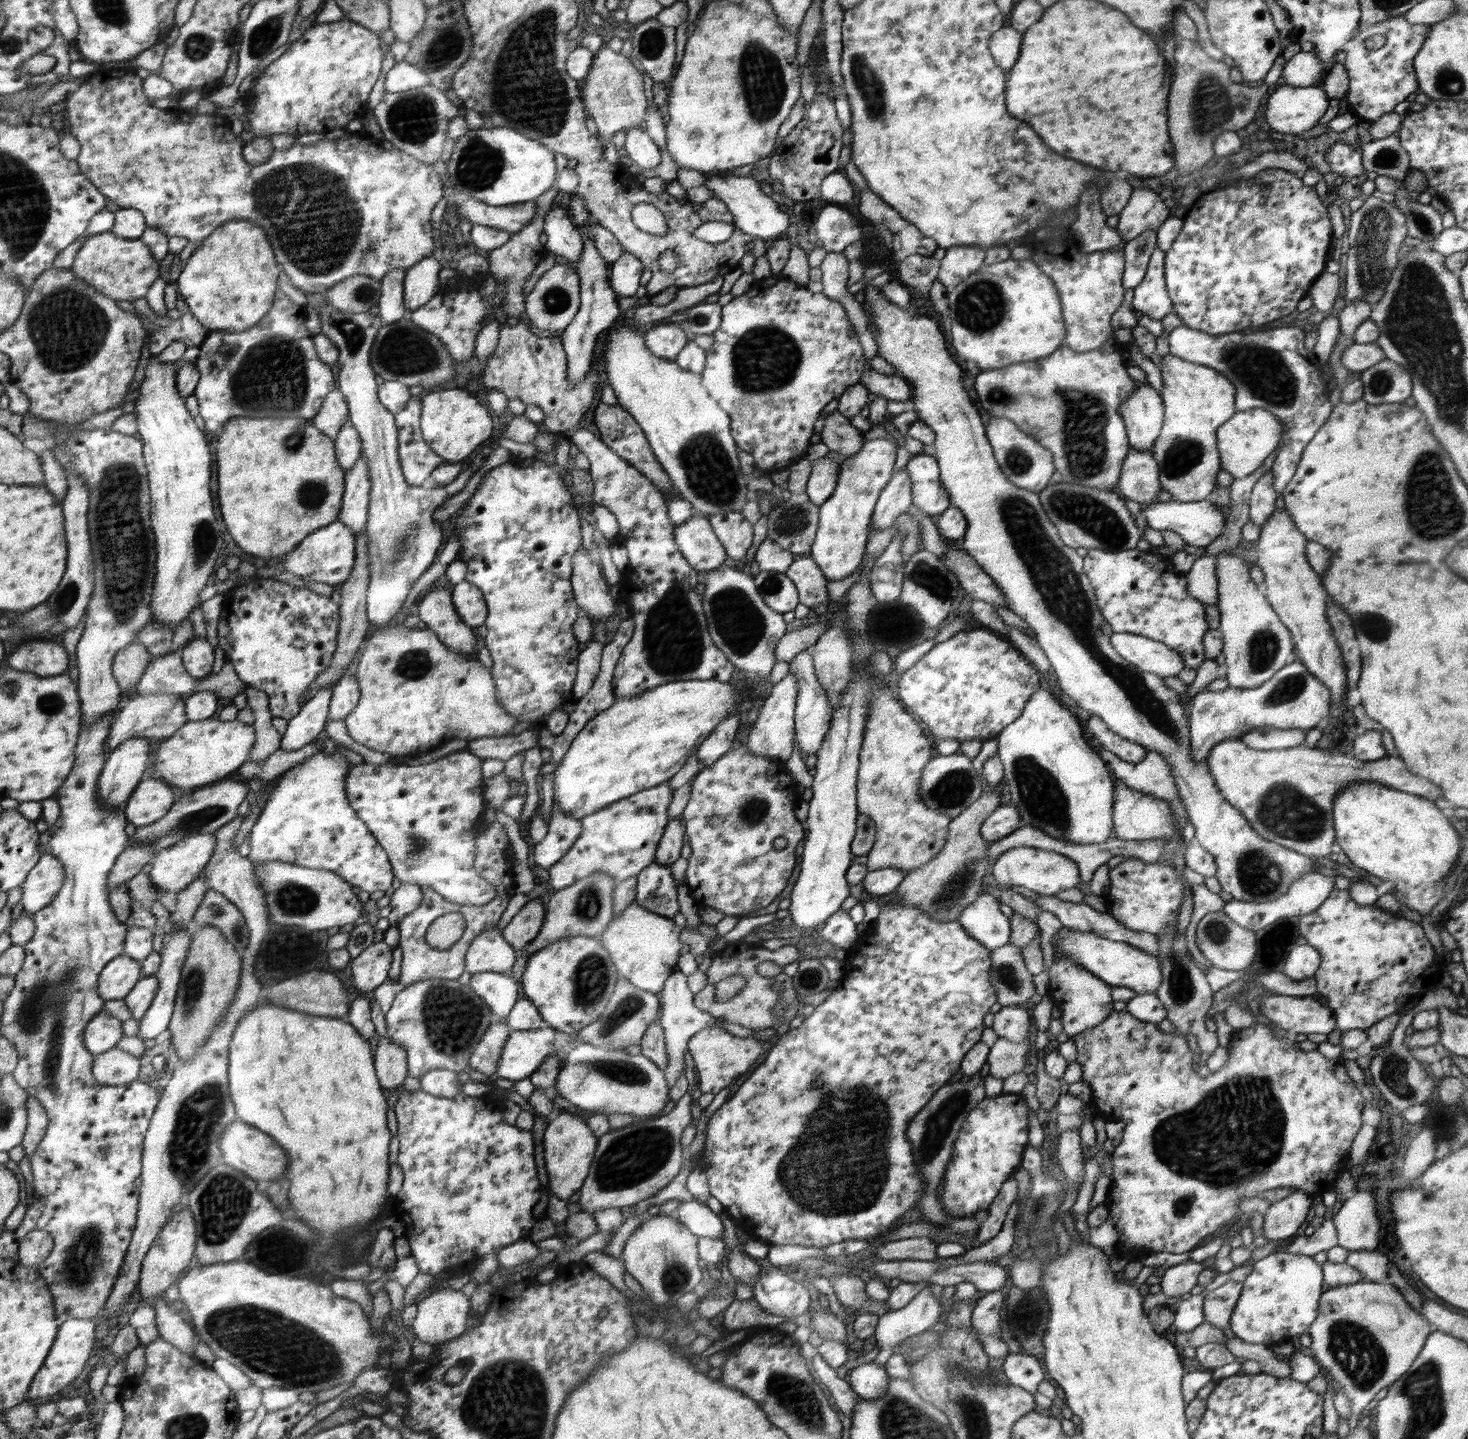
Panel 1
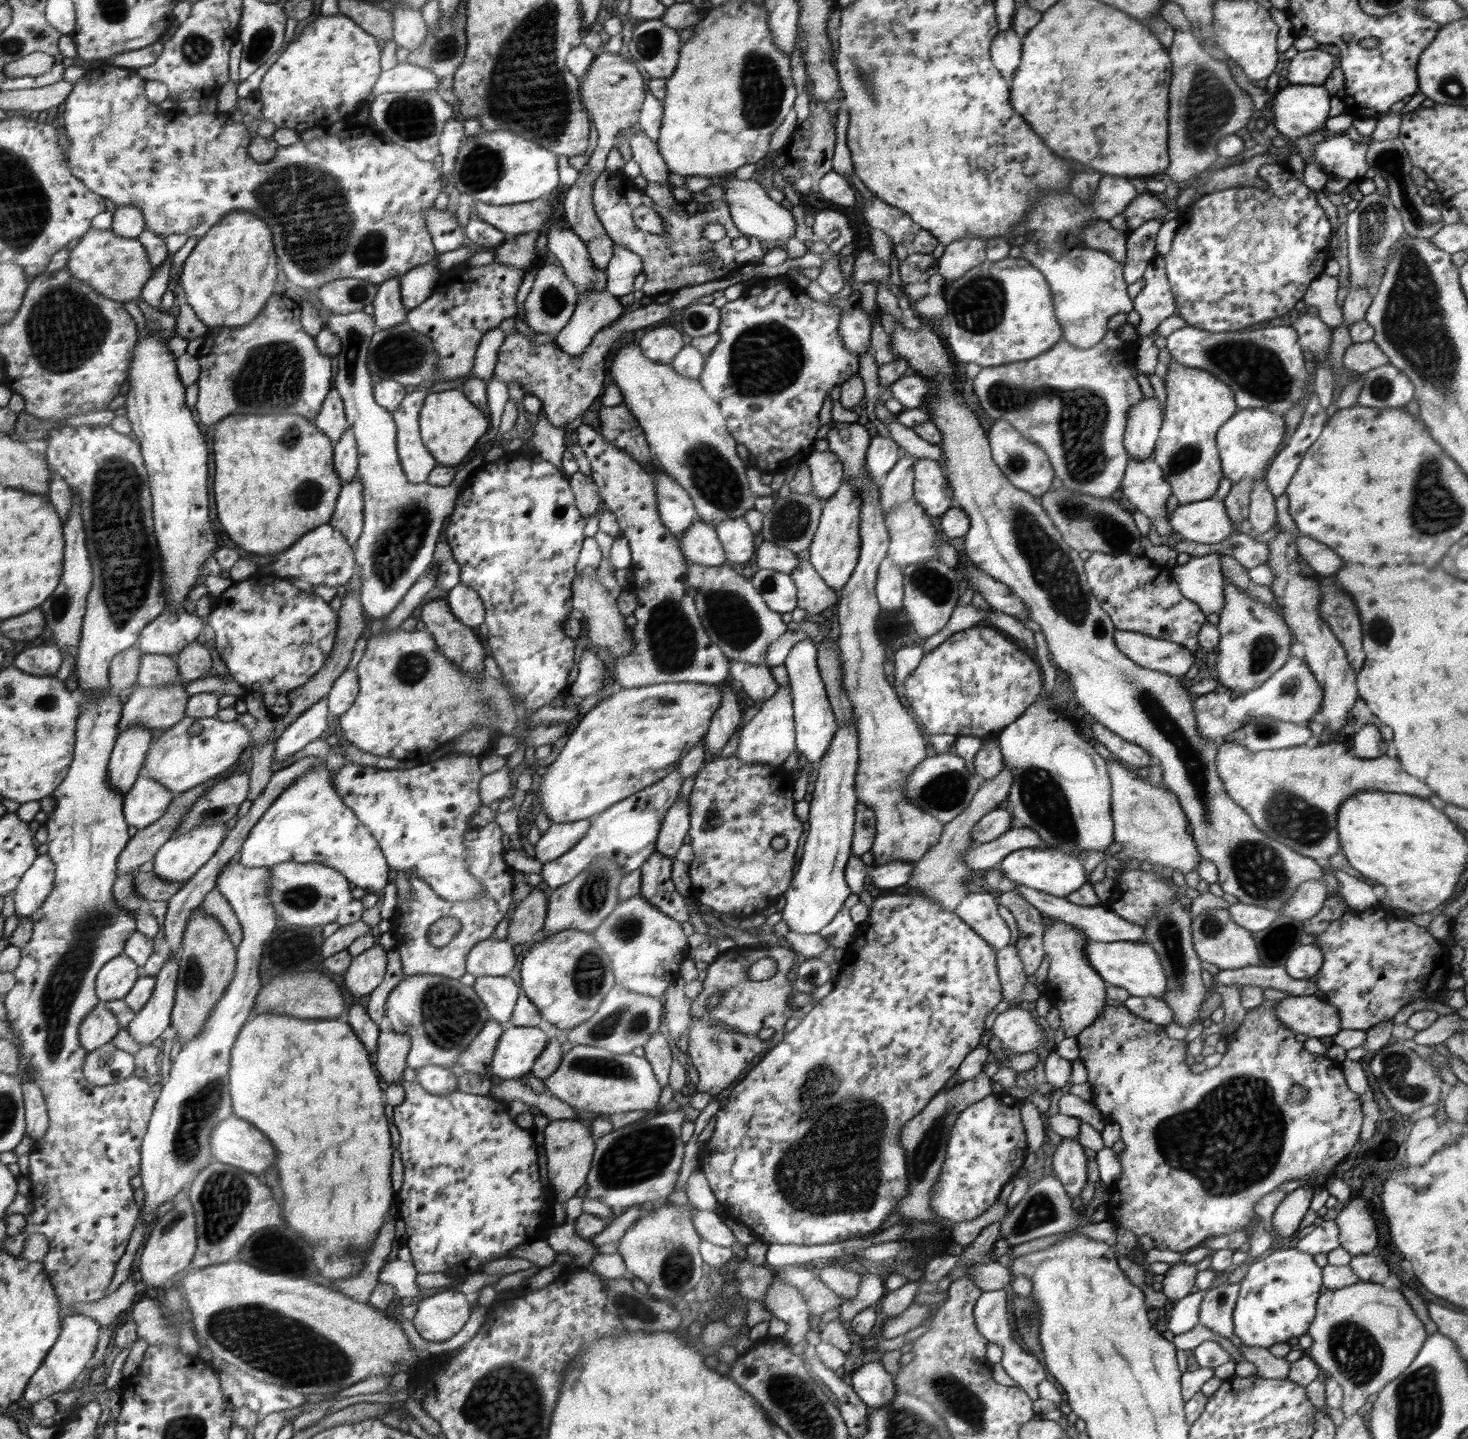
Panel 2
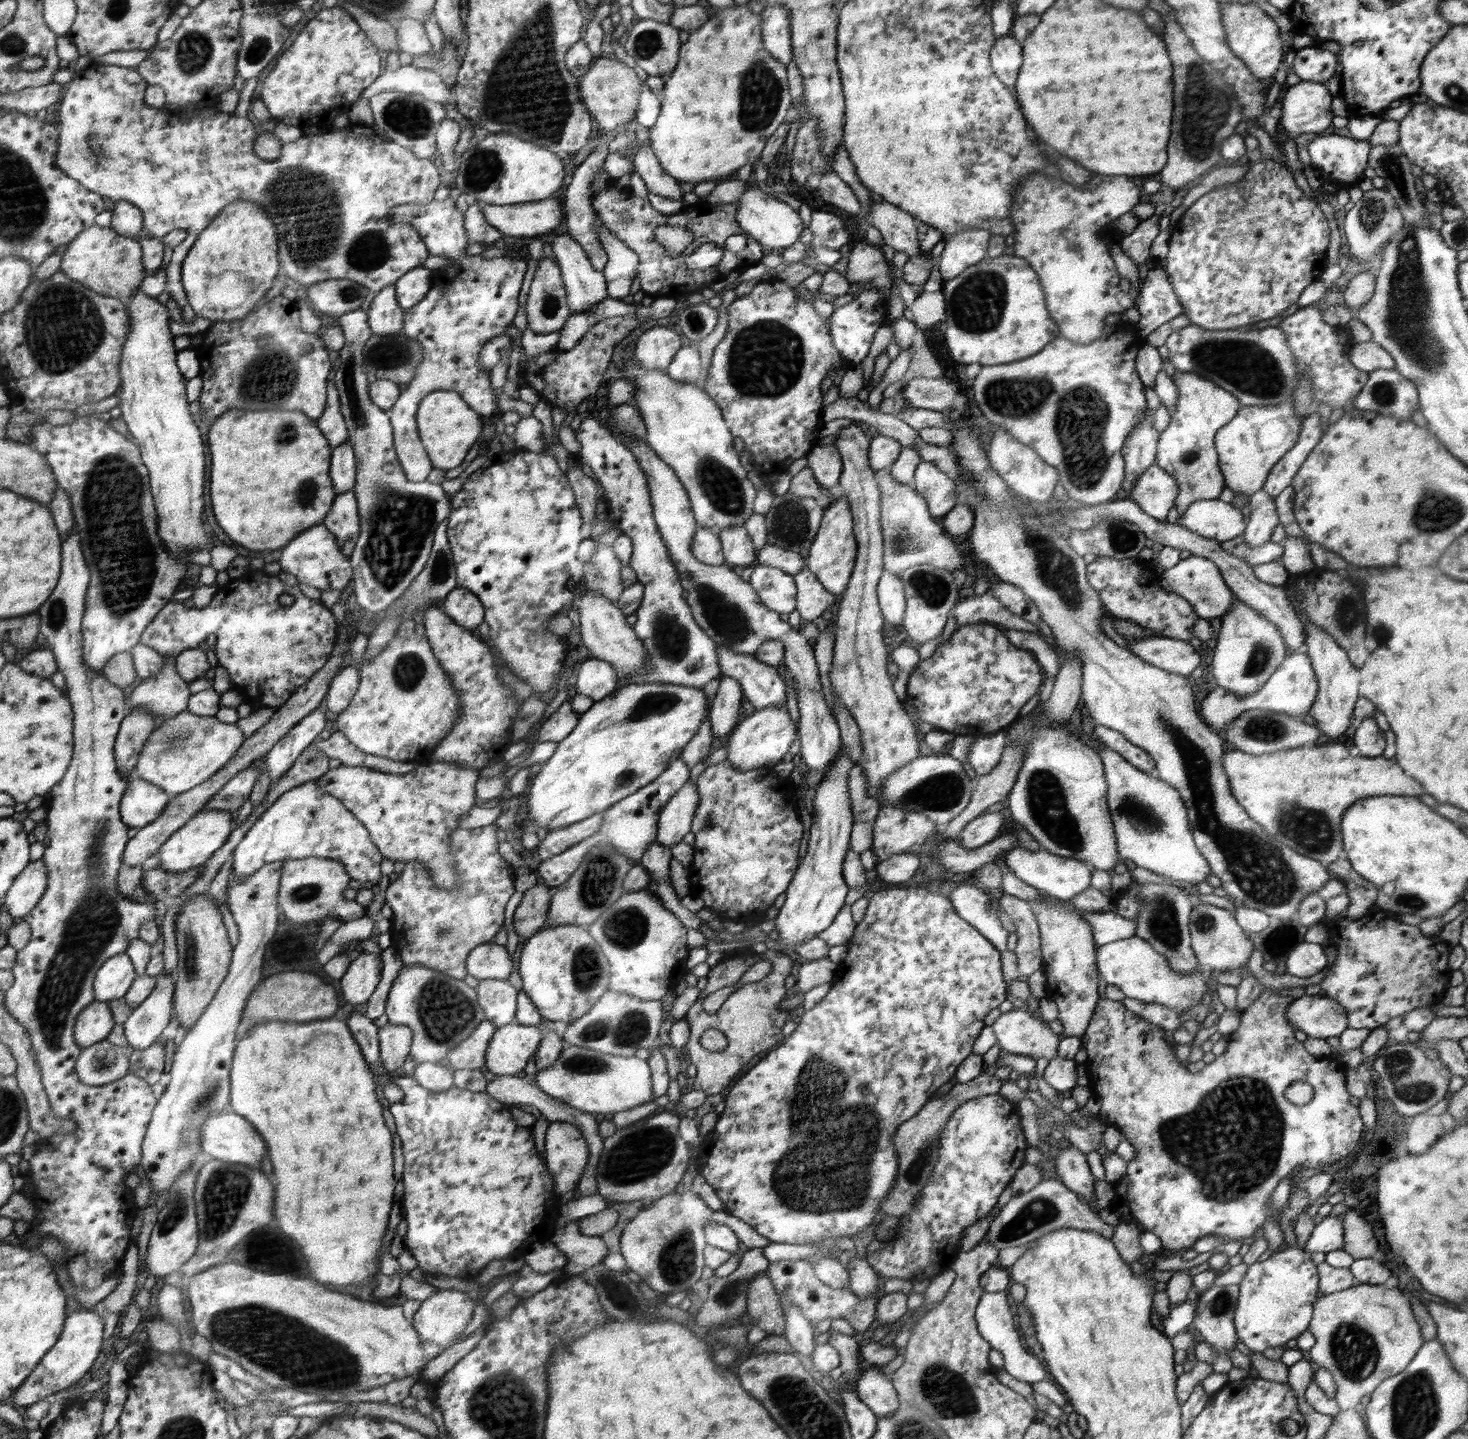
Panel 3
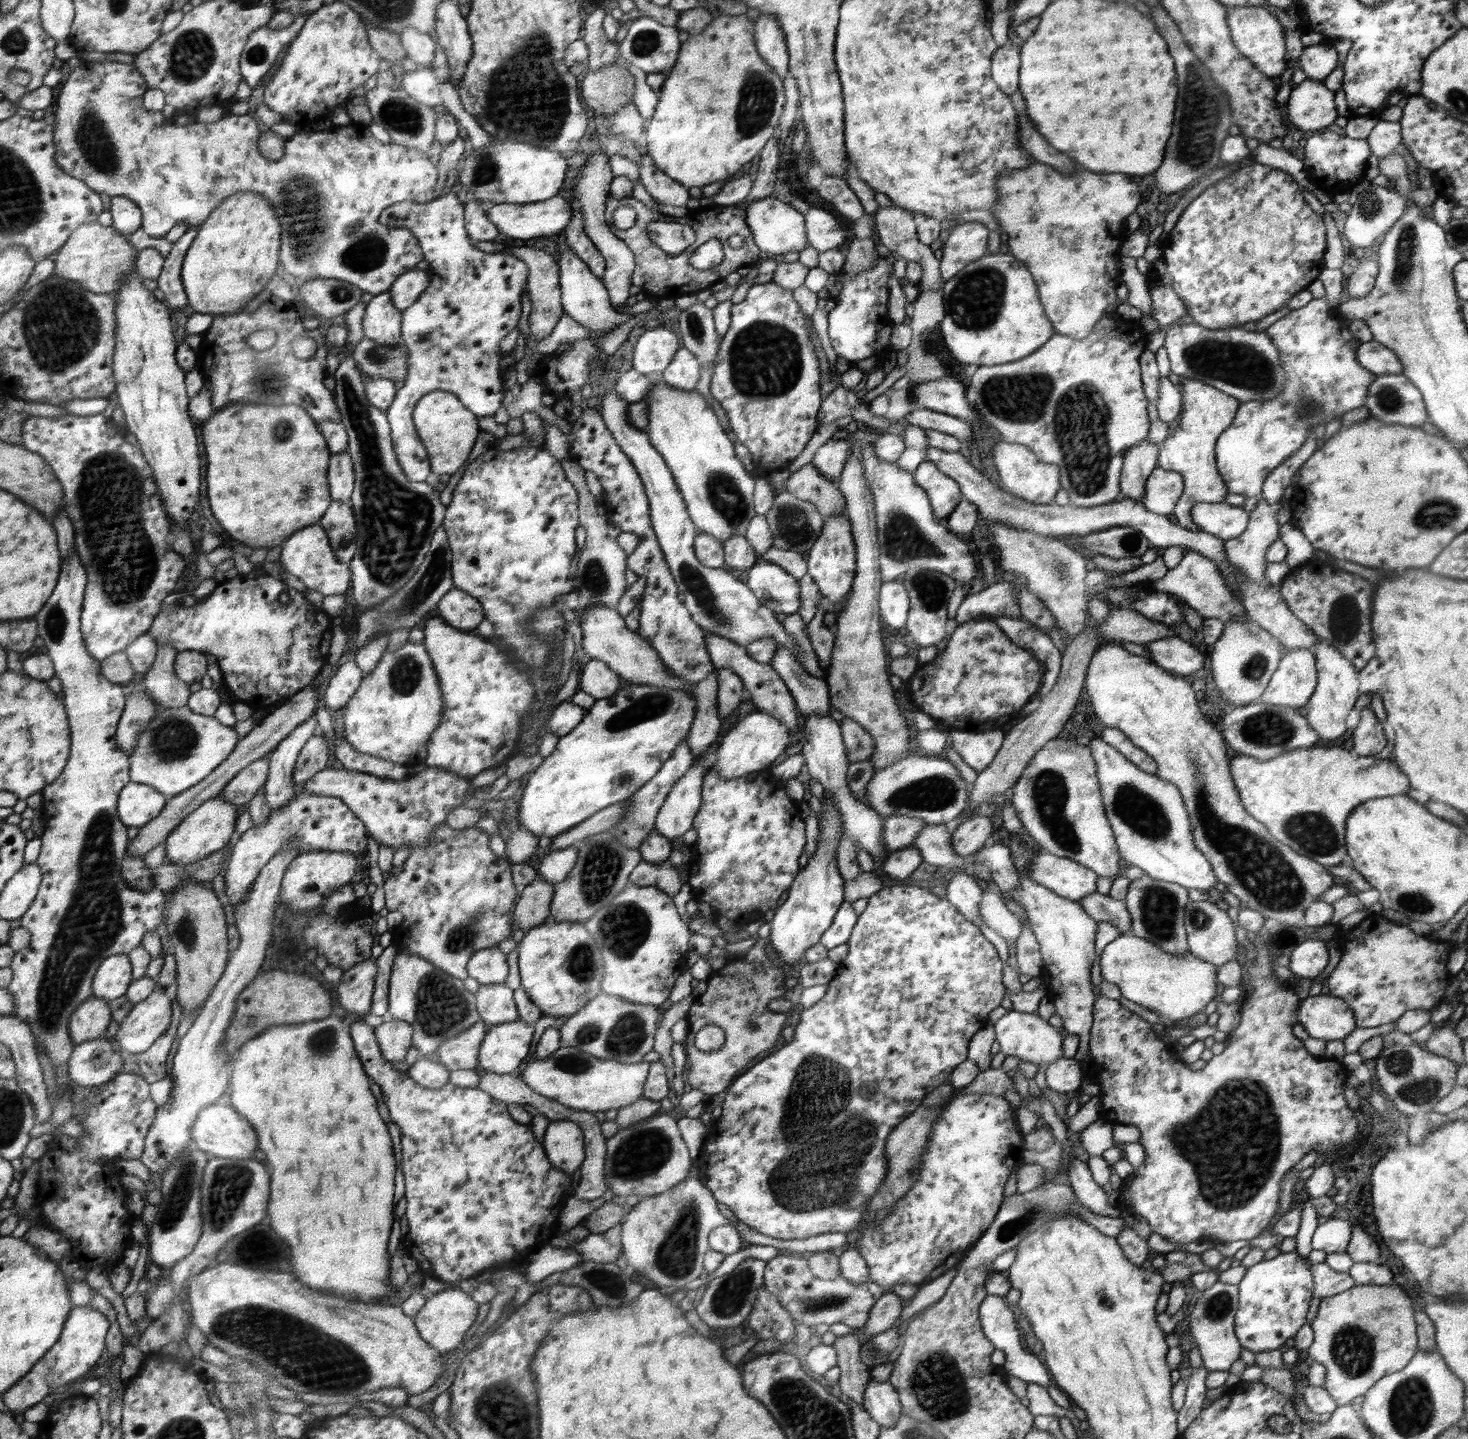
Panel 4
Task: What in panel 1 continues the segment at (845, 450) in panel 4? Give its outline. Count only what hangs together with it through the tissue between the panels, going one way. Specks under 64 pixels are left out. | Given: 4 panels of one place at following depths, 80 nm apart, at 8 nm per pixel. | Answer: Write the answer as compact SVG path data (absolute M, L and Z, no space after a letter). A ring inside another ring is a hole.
M825 456L812 461L811 478L805 490L812 504L819 507L832 496L839 477L840 465L840 458L828 459Z

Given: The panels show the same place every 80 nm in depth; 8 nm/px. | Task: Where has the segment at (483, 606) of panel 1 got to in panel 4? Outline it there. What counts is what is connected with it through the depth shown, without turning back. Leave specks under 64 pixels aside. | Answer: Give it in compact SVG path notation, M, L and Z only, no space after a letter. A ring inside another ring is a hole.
M457 588L442 599L438 616L442 617L450 626L467 632L478 626L486 617L479 600Z

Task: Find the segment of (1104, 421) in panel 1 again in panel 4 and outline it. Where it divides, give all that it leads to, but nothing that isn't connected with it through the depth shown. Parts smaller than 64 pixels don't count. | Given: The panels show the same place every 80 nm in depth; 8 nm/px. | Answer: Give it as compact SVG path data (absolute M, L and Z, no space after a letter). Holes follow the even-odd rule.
M1104 316L1098 323L1094 331L1086 338L1076 340L1075 338L1066 336L1065 334L1054 333L1042 346L1036 354L1032 354L1032 358L1024 358L1020 362L1006 362L1004 366L992 365L974 367L974 374L970 378L970 389L972 390L972 401L976 404L978 412L988 420L990 424L996 427L1000 432L1002 441L1007 443L1019 444L1027 446L1030 450L1035 451L1038 457L1048 464L1058 466L1060 473L1061 487L1068 492L1070 505L1076 507L1097 507L1107 505L1116 500L1121 499L1121 490L1119 487L1120 475L1123 469L1123 460L1125 452L1130 450L1132 445L1143 440L1148 434L1151 426L1148 420L1148 400L1146 398L1143 382L1141 381L1141 368L1139 363L1140 355L1143 353L1145 346L1136 346L1138 340L1138 330L1136 323L1114 320Z

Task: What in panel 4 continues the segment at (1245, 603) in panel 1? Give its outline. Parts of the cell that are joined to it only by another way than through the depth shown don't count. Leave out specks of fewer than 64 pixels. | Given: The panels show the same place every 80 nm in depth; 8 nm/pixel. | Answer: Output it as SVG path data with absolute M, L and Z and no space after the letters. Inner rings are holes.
M1248 615L1247 621L1225 622L1225 629L1214 643L1210 662L1212 678L1224 700L1246 706L1259 700L1285 654L1283 644Z

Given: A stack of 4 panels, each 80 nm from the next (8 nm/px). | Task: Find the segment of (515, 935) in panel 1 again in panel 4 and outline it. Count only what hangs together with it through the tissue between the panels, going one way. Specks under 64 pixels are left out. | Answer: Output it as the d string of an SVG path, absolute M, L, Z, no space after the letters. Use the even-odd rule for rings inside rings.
M543 878L534 879L524 888L513 914L513 921L520 933L526 933L530 928L549 919L554 891L555 885L546 882Z

